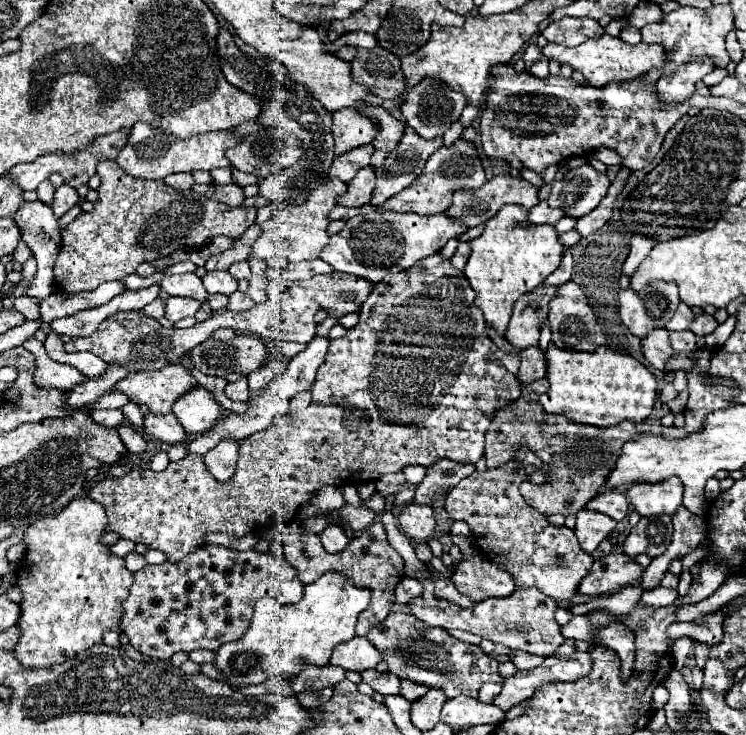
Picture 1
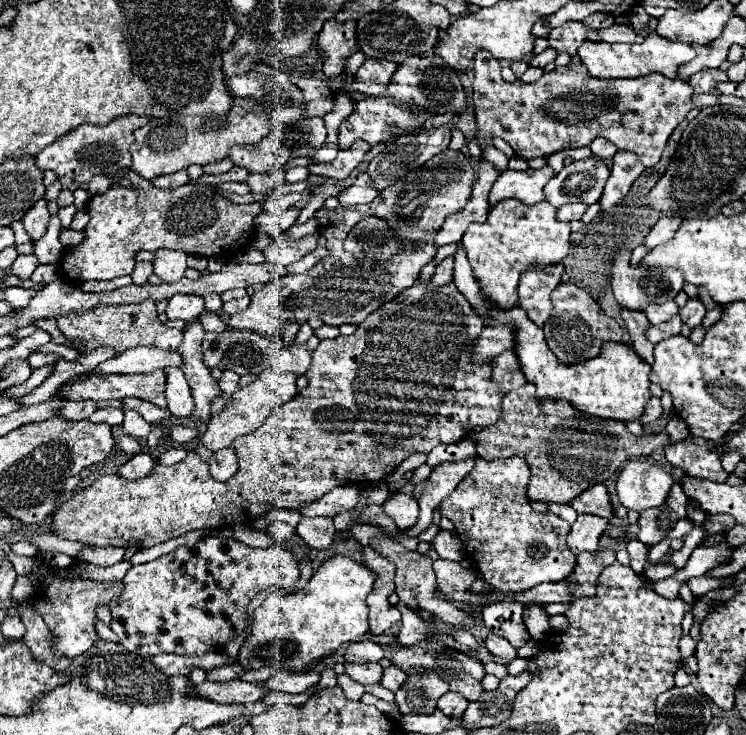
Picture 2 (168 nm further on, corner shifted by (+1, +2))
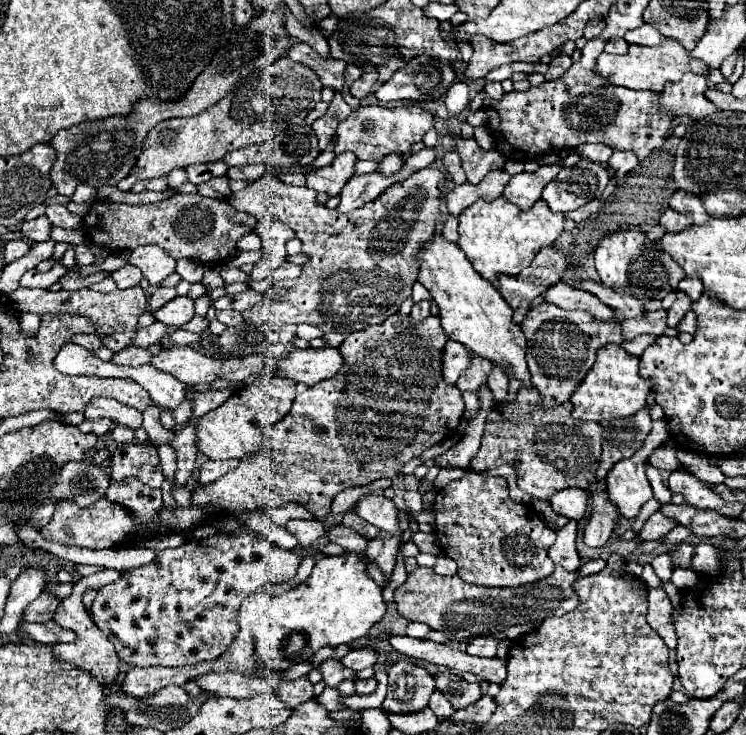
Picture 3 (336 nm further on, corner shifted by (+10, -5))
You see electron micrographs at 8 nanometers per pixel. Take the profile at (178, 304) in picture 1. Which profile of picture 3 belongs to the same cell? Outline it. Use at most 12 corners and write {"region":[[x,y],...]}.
{"region":[[174,297],[154,311],[168,327],[194,317],[190,297]]}

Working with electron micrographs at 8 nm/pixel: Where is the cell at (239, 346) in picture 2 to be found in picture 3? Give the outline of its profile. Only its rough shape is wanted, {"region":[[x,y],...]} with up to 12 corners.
{"region":[[334,347],[294,349],[280,359],[288,379],[312,387],[340,371]]}

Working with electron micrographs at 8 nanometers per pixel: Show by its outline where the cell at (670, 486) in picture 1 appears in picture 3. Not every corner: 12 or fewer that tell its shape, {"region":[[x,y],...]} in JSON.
{"region":[[654,421],[640,451],[606,475],[610,499],[630,519],[652,497],[646,461],[670,437]]}

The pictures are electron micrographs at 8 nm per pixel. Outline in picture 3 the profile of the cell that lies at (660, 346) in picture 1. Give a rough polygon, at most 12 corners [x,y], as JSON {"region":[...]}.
{"region":[[556,283],[544,301],[562,309],[590,311],[598,319],[614,319],[614,311],[594,295]]}

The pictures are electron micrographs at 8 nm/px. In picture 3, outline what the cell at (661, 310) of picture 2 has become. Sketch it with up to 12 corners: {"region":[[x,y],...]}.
{"region":[[596,281],[572,283],[574,289],[596,295],[604,305],[624,317],[646,311],[626,291],[604,287]]}

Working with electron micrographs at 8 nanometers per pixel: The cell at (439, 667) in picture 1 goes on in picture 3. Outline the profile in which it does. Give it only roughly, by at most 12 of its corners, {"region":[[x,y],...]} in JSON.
{"region":[[456,673],[436,675],[436,689],[454,709],[468,707],[484,695],[480,685]]}

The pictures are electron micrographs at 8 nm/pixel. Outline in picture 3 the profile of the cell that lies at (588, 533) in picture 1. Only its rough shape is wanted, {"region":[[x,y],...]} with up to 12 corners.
{"region":[[576,521],[558,531],[548,557],[566,571],[582,565]]}

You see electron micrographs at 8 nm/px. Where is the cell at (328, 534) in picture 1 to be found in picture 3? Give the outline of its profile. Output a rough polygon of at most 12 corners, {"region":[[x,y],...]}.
{"region":[[290,519],[286,529],[302,547],[324,537],[324,525],[316,519]]}

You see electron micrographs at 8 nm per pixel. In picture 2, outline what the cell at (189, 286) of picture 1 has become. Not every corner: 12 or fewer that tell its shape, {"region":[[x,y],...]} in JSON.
{"region":[[155,252],[155,274],[177,282],[185,274],[185,252]]}

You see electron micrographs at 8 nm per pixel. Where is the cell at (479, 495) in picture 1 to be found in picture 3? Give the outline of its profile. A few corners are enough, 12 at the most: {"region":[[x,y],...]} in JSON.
{"region":[[504,477],[436,491],[444,555],[472,585],[554,571],[548,529]]}

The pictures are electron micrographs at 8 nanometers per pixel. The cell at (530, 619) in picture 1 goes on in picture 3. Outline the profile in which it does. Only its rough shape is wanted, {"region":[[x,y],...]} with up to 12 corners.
{"region":[[334,525],[328,539],[348,551],[368,545],[354,529]]}

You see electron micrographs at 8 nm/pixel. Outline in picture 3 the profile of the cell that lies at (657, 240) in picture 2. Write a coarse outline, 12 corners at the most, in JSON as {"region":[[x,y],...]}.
{"region":[[666,209],[660,225],[666,231],[682,231],[692,225],[692,219],[684,213]]}

